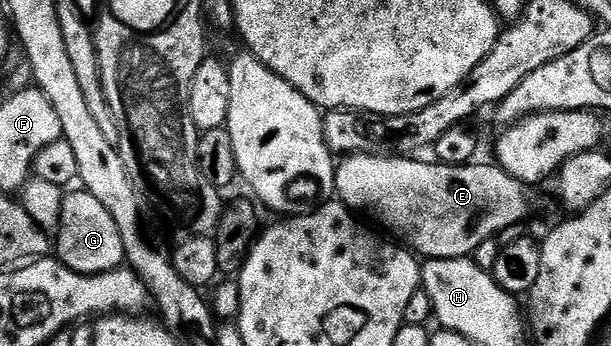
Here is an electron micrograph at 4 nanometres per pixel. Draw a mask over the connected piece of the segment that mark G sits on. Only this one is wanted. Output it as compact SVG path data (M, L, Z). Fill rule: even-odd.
M78 190L64 197L61 202L61 225L55 233L55 256L71 270L94 276L109 272L125 264L123 238L119 238L119 226L107 211L107 206L95 198L95 194Z

